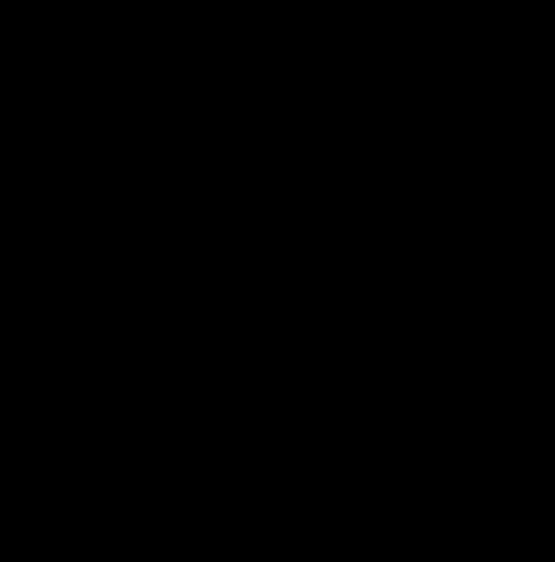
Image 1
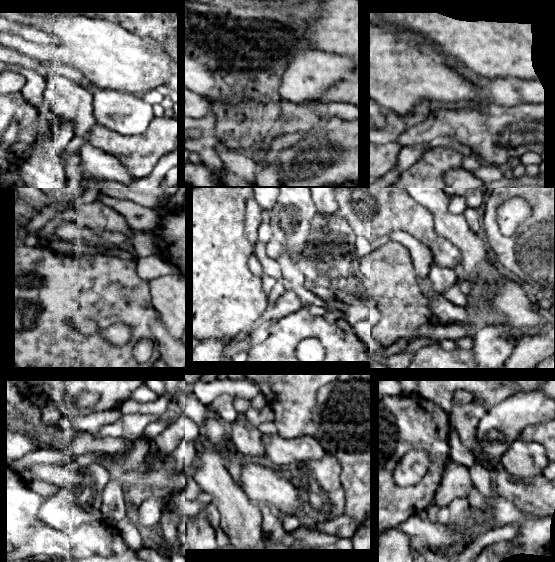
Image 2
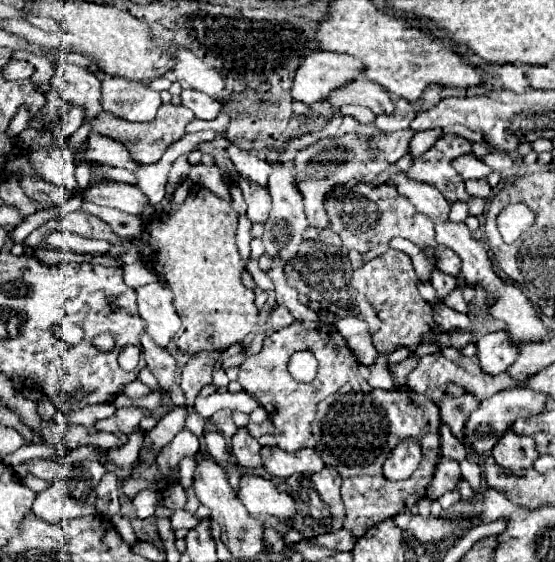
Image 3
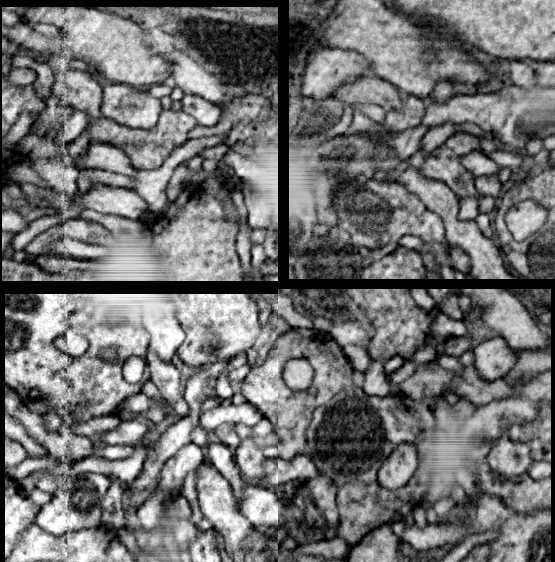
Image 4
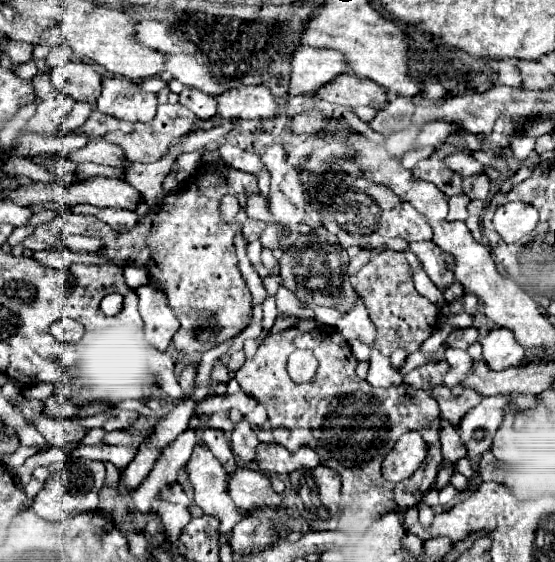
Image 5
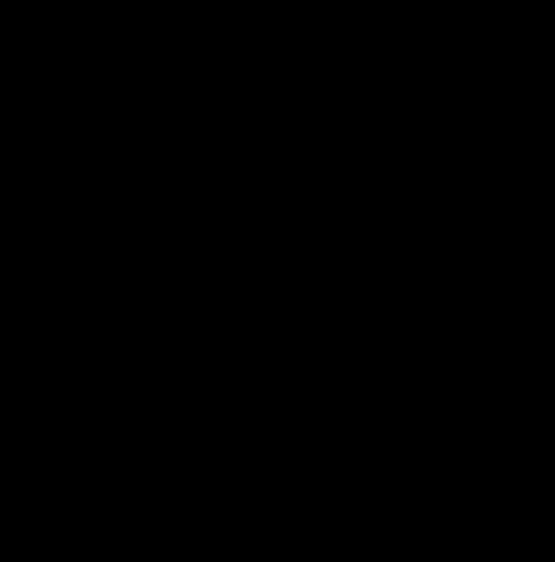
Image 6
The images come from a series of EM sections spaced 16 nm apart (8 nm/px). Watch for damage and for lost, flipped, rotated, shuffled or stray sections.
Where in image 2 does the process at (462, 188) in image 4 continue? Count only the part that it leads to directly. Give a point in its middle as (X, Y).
(425, 179)

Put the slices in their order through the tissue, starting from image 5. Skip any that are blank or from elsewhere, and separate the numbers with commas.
5, 4, 3, 2

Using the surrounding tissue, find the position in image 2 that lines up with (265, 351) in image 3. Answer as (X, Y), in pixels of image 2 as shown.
(272, 337)

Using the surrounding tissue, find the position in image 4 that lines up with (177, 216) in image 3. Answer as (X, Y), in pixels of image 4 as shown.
(178, 222)

